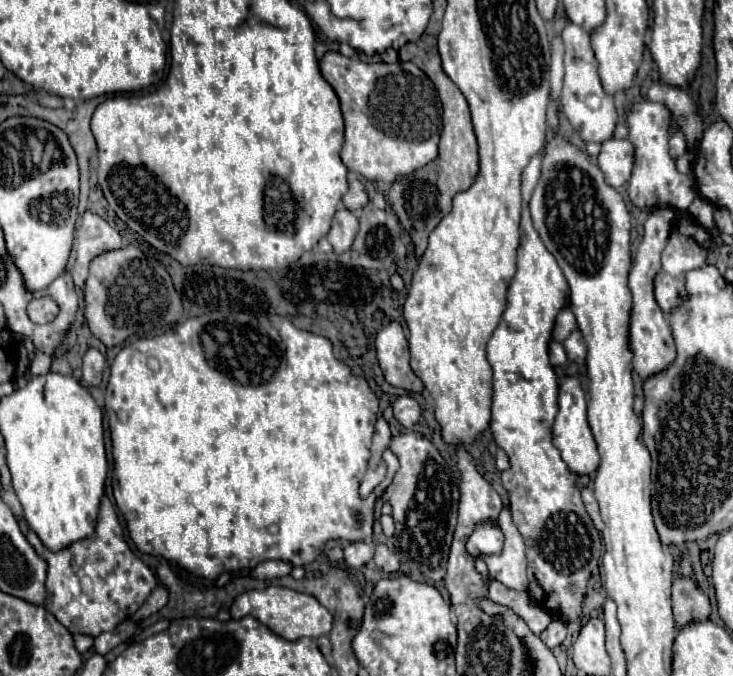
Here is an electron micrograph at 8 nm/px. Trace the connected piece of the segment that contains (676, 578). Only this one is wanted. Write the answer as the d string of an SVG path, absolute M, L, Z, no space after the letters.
M681 573L673 575L673 615L677 629L689 621L703 621L709 617L709 597L697 587L697 581L683 577Z

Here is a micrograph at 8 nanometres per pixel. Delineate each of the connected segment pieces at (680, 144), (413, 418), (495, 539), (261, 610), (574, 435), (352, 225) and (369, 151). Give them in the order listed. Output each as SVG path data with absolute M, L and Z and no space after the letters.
M677 133L677 137L671 137L671 139L669 139L669 153L671 153L673 159L681 157L685 151L687 151L687 147L685 147L685 137L683 137L683 133Z
M401 395L393 401L393 413L395 413L395 419L403 425L403 427L413 427L419 417L421 417L421 407L419 403L411 397L411 395Z
M485 519L479 525L475 525L473 533L467 539L467 553L475 559L481 555L499 555L503 549L503 531L497 527L493 519Z
M267 587L267 589L253 589L247 593L241 593L233 605L231 605L231 617L241 619L245 615L255 617L259 623L267 625L277 635L295 641L299 637L311 637L317 639L321 635L327 635L331 631L333 615L311 595L287 589L287 587Z
M563 377L559 381L559 413L551 425L551 435L553 435L553 445L561 451L563 461L569 465L569 469L577 475L589 475L599 467L599 453L597 445L591 433L591 427L587 423L587 399L581 389L581 383L577 377Z
M341 207L335 213L331 229L327 233L327 239L333 247L333 251L335 253L345 253L351 247L355 235L357 235L357 217L349 209Z
M329 51L319 61L321 75L335 89L345 119L345 143L341 149L341 161L349 171L363 175L367 181L394 183L401 177L409 176L415 169L427 165L437 157L439 143L439 99L435 85L429 77L419 71L413 63L363 63L349 59L339 51Z

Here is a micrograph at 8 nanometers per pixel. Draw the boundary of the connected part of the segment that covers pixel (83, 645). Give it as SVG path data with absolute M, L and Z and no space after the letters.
M75 633L75 635L73 635L73 641L75 641L75 649L77 649L79 653L87 653L87 651L93 647L93 637L83 635L83 633Z

